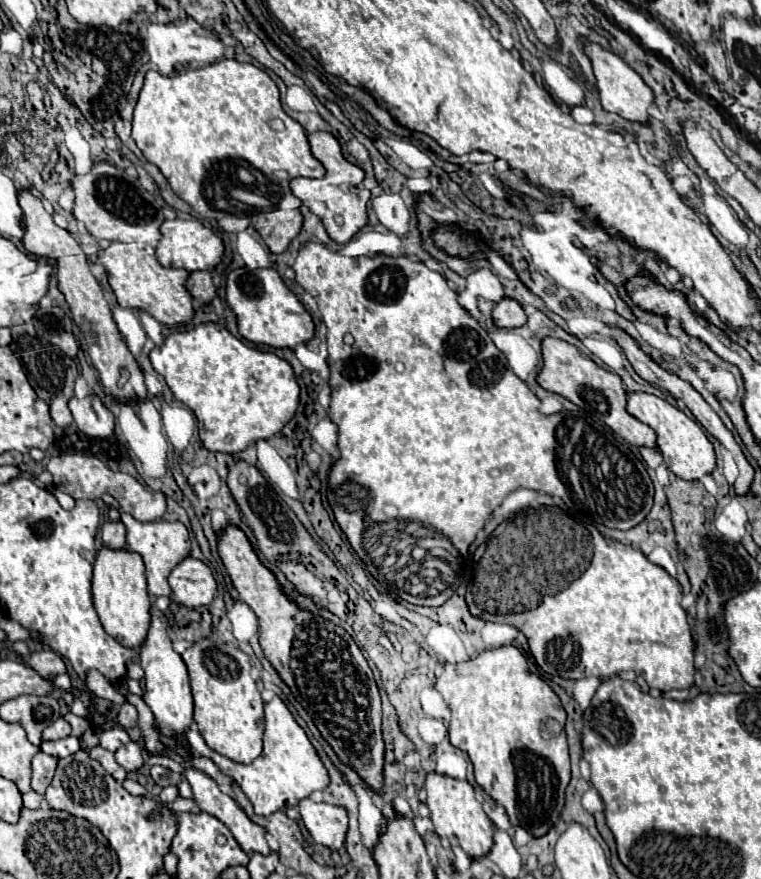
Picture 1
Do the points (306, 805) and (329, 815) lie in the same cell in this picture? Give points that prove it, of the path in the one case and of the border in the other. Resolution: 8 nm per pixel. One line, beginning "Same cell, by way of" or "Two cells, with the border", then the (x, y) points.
Same cell, by way of (327, 810)

